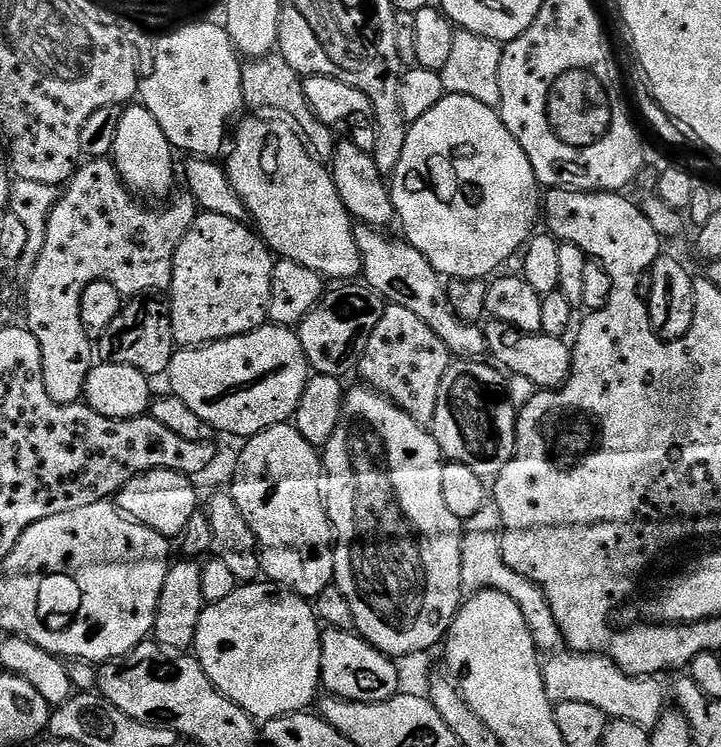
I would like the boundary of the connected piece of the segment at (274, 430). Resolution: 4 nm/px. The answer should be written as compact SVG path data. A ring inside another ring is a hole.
M291 423L275 424L266 430L262 430L257 436L247 437L244 449L240 452L240 457L236 460L236 473L232 476L232 488L230 487L230 495L234 498L234 502L238 506L238 510L242 510L242 514L246 518L246 522L250 526L250 530L254 530L256 542L260 546L260 570L261 573L271 583L279 584L281 588L286 588L290 592L297 592L298 595L305 598L315 598L322 594L322 590L333 587L336 579L336 550L334 547L334 533L332 524L328 520L328 505L326 503L325 493L322 491L322 456L316 447L310 442L306 442L306 438L302 438L302 434Z

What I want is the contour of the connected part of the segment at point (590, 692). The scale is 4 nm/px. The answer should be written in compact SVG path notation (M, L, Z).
M560 650L549 655L542 667L546 694L556 704L586 702L586 706L598 706L612 720L638 722L638 726L649 730L656 727L666 710L659 679L626 674L607 654Z

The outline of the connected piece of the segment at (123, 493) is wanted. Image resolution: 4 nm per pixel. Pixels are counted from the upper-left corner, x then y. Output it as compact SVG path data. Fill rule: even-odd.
M150 470L141 476L130 478L114 497L114 503L125 516L137 520L142 526L150 526L158 534L169 538L183 537L186 522L198 510L196 488L189 477L174 470Z

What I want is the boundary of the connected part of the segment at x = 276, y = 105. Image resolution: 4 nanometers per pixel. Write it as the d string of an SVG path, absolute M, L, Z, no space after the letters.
M269 54L259 58L252 58L241 67L242 94L245 105L252 108L273 108L273 113L283 114L300 133L303 141L308 146L309 152L321 162L331 161L338 143L337 133L327 128L318 120L310 110L304 93L304 82L301 73L296 73L296 68L288 60L283 60L277 54Z

